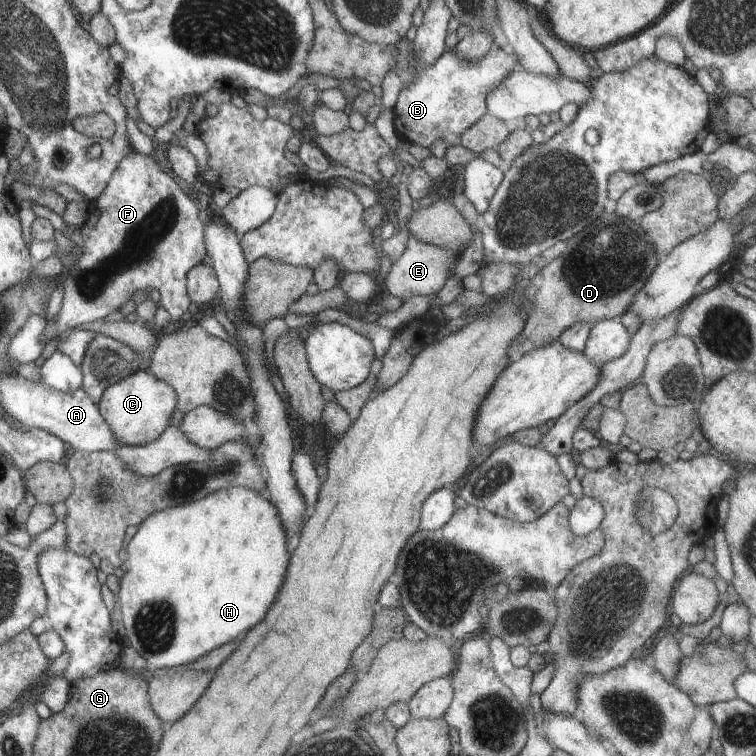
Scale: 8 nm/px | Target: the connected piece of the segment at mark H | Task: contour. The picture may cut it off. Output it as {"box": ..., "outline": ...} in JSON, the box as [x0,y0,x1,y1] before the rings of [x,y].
{"box":[116,487,292,670],"outline":[[[234,487],[217,490],[216,493],[210,493],[208,497],[200,500],[154,513],[140,524],[137,534],[126,549],[128,553],[127,566],[124,576],[121,578],[120,590],[116,594],[122,622],[127,630],[125,639],[140,656],[144,657],[152,670],[166,670],[185,665],[196,661],[197,658],[204,657],[205,654],[212,653],[219,646],[238,640],[244,630],[248,632],[258,622],[262,622],[264,614],[270,610],[270,606],[278,598],[278,592],[288,576],[289,562],[292,560],[292,556],[288,554],[288,538],[277,506],[267,497],[266,493],[260,493],[253,488]]]}

